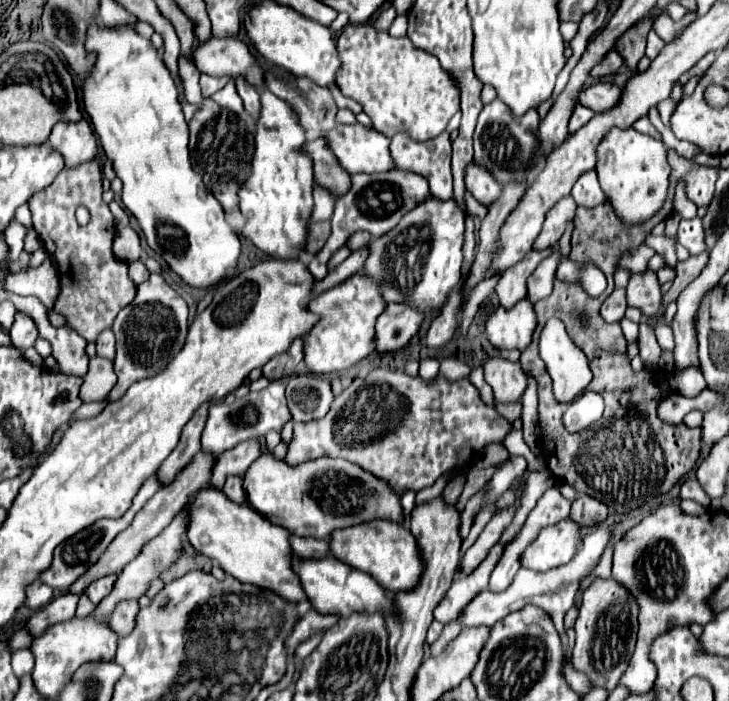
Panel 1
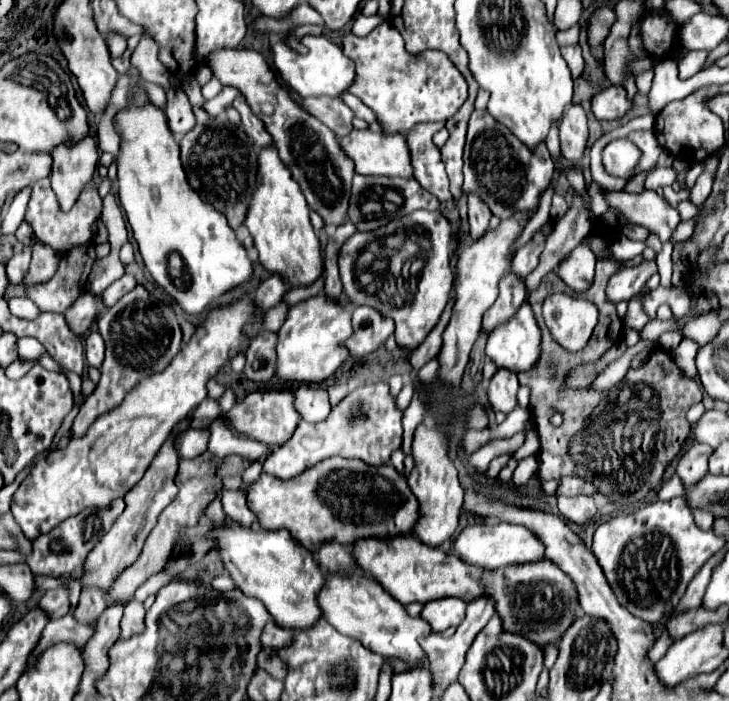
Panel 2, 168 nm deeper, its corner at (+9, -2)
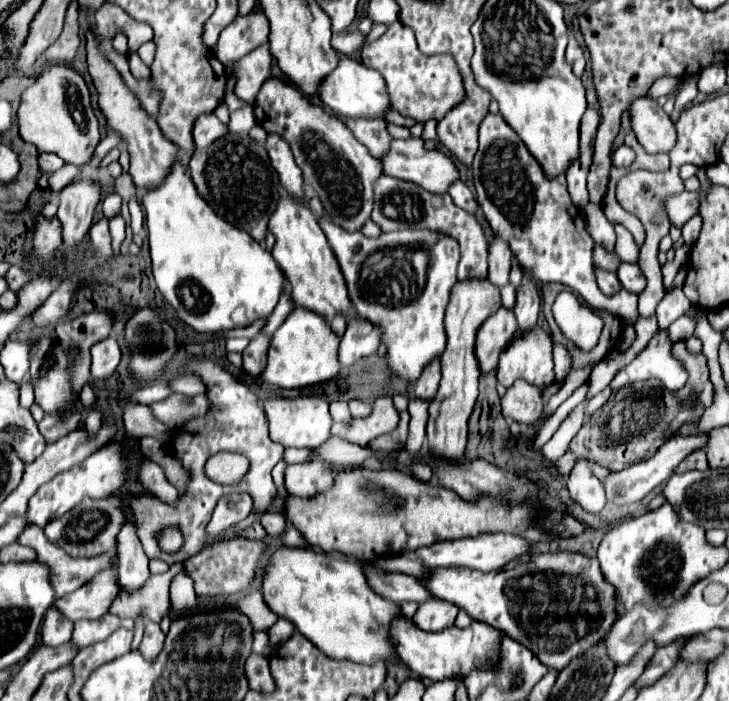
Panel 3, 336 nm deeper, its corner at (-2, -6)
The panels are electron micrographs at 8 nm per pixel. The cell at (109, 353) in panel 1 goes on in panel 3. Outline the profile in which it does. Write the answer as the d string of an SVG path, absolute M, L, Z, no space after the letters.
M106 337L104 341L98 341L90 349L92 355L92 377L94 379L108 379L118 363L120 363L120 347L114 337Z

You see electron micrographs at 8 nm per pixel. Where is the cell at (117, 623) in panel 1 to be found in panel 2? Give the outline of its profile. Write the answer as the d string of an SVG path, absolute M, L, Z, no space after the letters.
M131 601L125 605L123 611L123 619L121 619L121 639L129 639L135 633L141 633L143 627L143 617L145 617L145 609L143 603L139 601Z

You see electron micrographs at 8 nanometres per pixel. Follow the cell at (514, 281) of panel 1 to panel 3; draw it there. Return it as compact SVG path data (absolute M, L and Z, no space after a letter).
M500 307L480 325L474 345L480 373L490 373L498 367L498 357L512 343L514 335L516 335L514 311L508 311L504 307Z

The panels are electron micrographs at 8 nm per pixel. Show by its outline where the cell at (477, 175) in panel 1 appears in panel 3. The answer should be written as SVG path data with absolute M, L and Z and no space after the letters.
M494 239L490 245L490 257L488 257L488 279L502 289L508 283L510 269L512 269L512 253L508 251L508 245L502 243L502 239Z

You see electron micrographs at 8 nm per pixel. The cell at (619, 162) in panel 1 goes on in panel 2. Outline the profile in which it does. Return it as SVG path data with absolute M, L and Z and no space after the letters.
M617 139L611 141L603 149L603 167L609 175L621 177L625 181L631 181L635 177L635 169L639 165L641 151L633 147L629 139Z

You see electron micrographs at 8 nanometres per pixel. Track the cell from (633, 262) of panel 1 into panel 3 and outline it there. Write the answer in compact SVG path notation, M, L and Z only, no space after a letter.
M678 285L678 289L672 289L665 294L665 297L660 301L656 308L656 316L658 326L662 329L668 327L683 316L692 304L684 295L683 285Z

